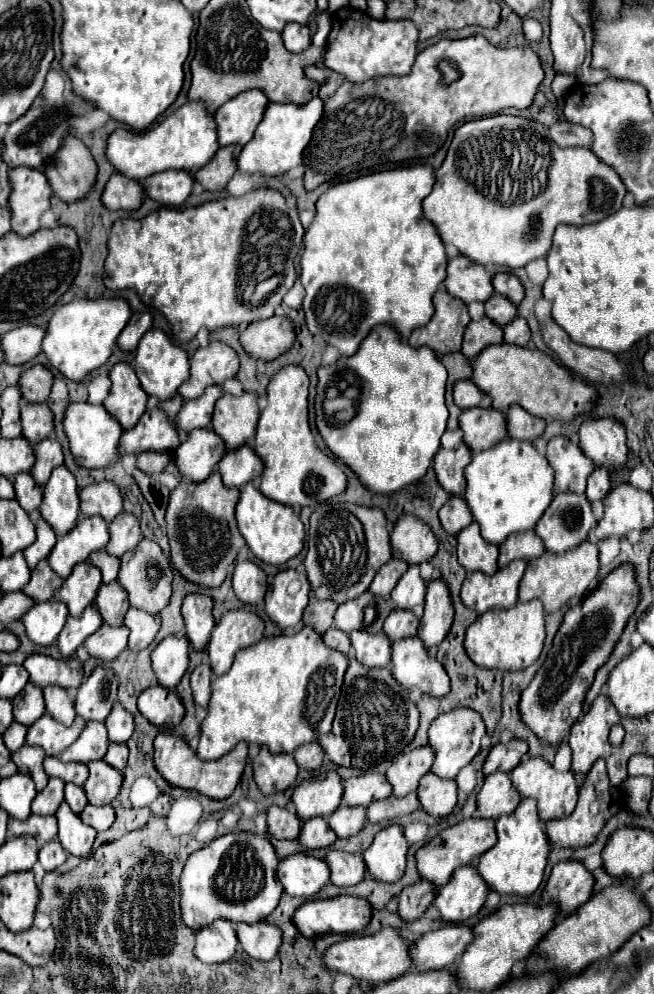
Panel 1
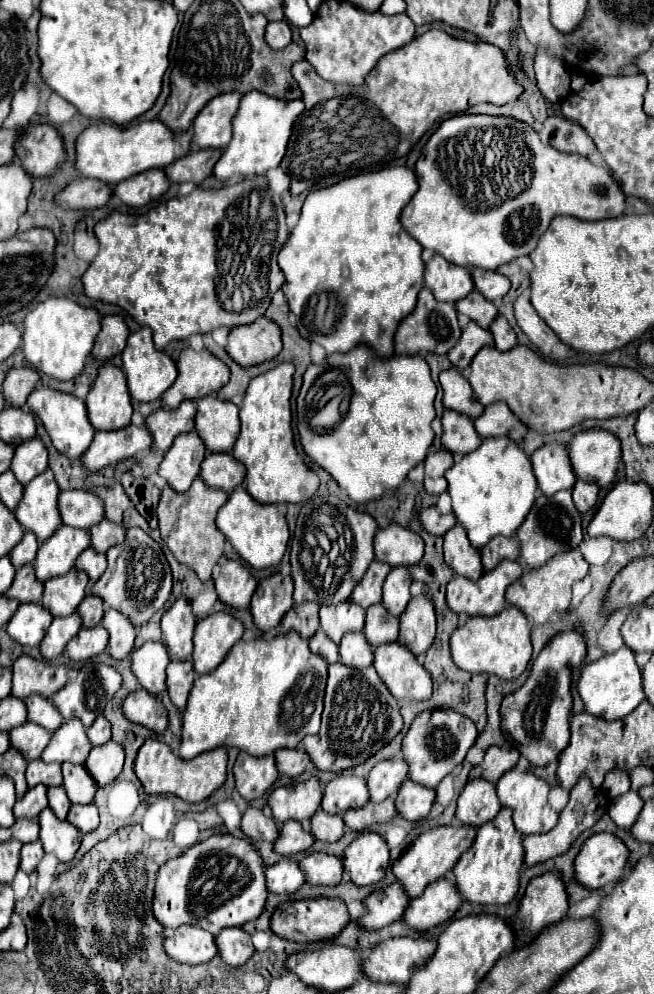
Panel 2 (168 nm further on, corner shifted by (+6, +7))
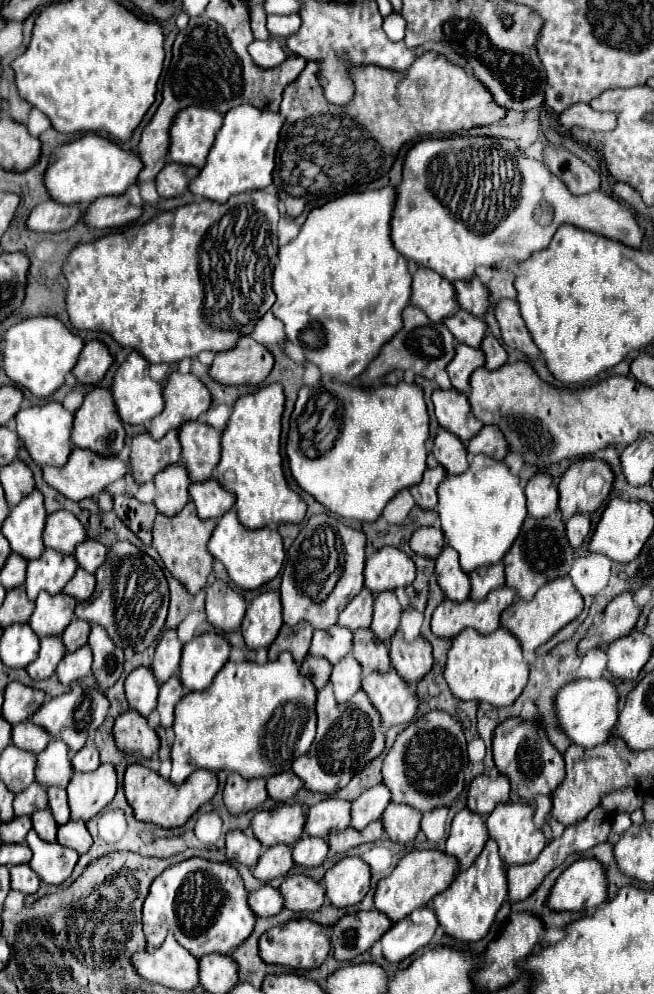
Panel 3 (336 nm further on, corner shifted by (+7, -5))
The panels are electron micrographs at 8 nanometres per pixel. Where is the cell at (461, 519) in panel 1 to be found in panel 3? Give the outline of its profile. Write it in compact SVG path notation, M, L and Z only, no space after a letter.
M420 527L412 533L410 547L418 555L434 559L444 547L444 531L440 527Z

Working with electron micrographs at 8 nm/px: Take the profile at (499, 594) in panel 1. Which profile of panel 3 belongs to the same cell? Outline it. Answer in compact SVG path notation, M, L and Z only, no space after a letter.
M504 585L504 587L498 587L492 593L488 593L488 597L482 599L482 601L468 599L468 601L460 603L460 601L444 599L438 605L438 609L434 611L434 615L432 615L432 631L438 637L448 637L448 639L456 637L466 627L472 627L472 629L488 635L488 633L492 633L492 631L496 631L500 627L500 613L514 601L514 597L516 597L516 589L508 589L508 585Z

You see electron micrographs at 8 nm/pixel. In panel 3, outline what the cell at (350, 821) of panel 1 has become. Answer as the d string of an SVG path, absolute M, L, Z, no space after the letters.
M302 835L298 843L294 845L294 863L304 867L316 867L320 865L328 855L328 841L322 837L310 837Z

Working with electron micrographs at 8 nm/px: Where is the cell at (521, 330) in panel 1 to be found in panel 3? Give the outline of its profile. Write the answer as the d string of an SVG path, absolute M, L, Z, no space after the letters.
M486 335L480 349L486 353L486 367L488 369L498 369L508 361L506 349L500 345L500 341L494 335Z

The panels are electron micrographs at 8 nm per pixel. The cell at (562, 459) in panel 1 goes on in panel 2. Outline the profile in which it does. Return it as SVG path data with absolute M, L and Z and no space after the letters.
M547 443L531 455L533 473L537 477L537 487L543 495L551 497L561 489L573 489L575 475L569 465L569 455L565 445Z

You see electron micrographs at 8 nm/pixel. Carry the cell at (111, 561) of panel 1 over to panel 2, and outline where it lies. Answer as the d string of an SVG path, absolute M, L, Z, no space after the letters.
M89 547L89 549L85 549L85 551L77 557L75 567L77 567L79 571L85 571L91 581L97 581L97 579L103 575L103 571L107 569L107 559L105 559L103 553L97 553L97 551L93 551L93 549Z

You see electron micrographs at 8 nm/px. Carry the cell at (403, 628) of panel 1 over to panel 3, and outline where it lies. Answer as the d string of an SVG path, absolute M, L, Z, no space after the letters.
M356 629L352 643L354 643L354 657L366 671L372 669L386 673L392 667L388 657L388 645L378 641L370 629Z

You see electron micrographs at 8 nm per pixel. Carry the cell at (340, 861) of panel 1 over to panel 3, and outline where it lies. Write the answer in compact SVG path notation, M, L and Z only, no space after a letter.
M304 873L288 875L280 885L280 891L284 893L284 907L300 913L318 911L326 901L326 889L322 881L316 881Z

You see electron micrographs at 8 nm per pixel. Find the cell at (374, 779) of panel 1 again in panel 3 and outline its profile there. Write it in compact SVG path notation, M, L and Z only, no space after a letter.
M328 797L308 809L304 831L314 837L328 837L334 831L350 827L352 803L340 797Z

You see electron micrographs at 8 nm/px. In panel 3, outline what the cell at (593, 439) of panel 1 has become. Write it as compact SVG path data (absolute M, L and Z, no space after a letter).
M580 459L562 475L558 493L564 519L574 513L594 513L614 483L612 467L602 459Z

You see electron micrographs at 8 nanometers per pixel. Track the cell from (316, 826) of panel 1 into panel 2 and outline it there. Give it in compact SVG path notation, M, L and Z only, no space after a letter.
M287 821L285 825L281 825L281 833L279 833L277 841L273 843L273 849L275 849L275 853L289 857L289 855L309 849L313 845L313 841L315 841L313 835L309 831L305 831L301 827L301 823Z

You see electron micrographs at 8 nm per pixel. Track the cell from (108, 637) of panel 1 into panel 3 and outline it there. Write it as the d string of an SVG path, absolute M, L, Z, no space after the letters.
M88 645L76 649L74 653L66 653L64 659L60 661L58 669L56 669L58 681L64 685L70 685L72 681L90 675L92 673L92 661L94 661L94 655L92 655L92 649Z

